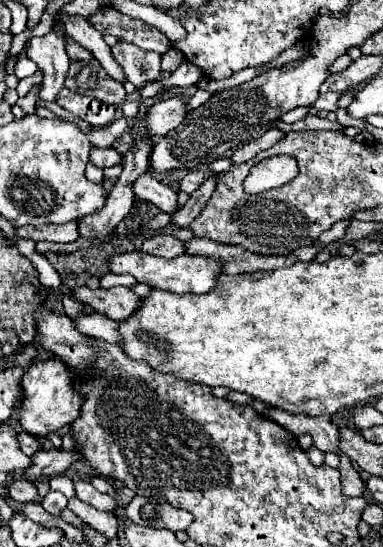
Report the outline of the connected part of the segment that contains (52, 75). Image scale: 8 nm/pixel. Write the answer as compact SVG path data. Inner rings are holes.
M56 25L56 31L50 31L44 37L32 37L28 41L26 57L32 59L44 71L40 99L46 103L54 103L58 93L64 89L64 77L70 65L70 59L64 49L62 25Z

